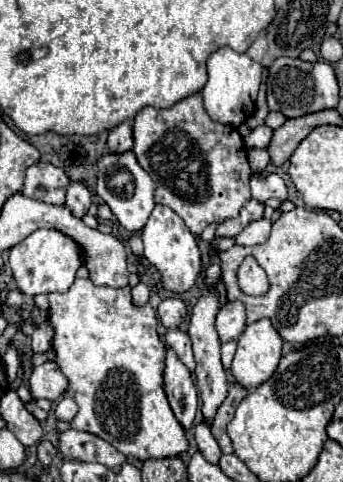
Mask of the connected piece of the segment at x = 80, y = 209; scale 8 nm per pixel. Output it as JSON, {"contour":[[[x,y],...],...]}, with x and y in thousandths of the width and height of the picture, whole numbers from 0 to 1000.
{"contour":[[[207,376],[195,388],[195,417],[190,425],[224,446],[242,450],[265,425],[265,400],[236,376]]]}

